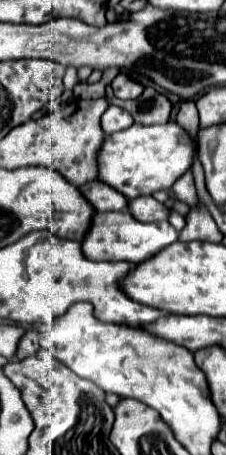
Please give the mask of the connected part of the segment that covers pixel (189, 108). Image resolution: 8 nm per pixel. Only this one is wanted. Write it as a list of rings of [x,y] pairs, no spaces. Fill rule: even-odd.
[[[184,101],[180,104],[176,121],[193,137],[195,144],[198,143],[197,132],[199,128],[199,116],[194,101]]]

